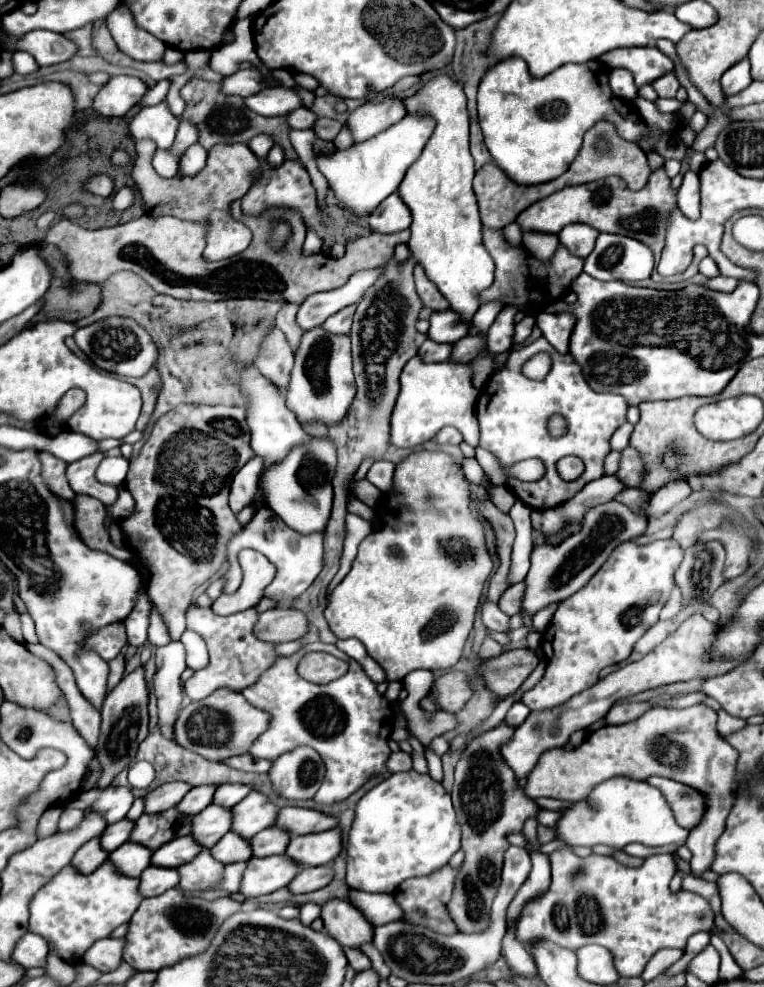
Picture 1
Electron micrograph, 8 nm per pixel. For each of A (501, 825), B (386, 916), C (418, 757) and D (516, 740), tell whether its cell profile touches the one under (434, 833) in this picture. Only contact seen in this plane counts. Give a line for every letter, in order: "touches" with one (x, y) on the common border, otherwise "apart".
A: touches (457, 819)
B: touches (370, 892)
C: touches (419, 773)
D: apart

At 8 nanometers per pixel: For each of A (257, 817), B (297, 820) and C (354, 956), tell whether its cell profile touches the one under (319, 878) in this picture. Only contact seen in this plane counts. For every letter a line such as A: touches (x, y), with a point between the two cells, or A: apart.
A: apart
B: apart
C: apart

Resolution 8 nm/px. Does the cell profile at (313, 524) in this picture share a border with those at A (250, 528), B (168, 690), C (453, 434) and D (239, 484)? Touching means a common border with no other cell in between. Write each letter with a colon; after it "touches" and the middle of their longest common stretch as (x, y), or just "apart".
A: touches (289, 525)
B: apart
C: apart
D: touches (259, 479)

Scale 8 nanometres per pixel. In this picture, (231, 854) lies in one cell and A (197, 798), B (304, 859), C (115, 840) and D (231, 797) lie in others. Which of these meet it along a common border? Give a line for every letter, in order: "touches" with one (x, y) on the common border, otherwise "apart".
A: apart
B: apart
C: apart
D: apart

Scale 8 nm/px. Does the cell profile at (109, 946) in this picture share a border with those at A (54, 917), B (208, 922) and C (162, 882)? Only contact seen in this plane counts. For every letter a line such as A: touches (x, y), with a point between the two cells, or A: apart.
A: touches (91, 945)
B: touches (122, 949)
C: apart

